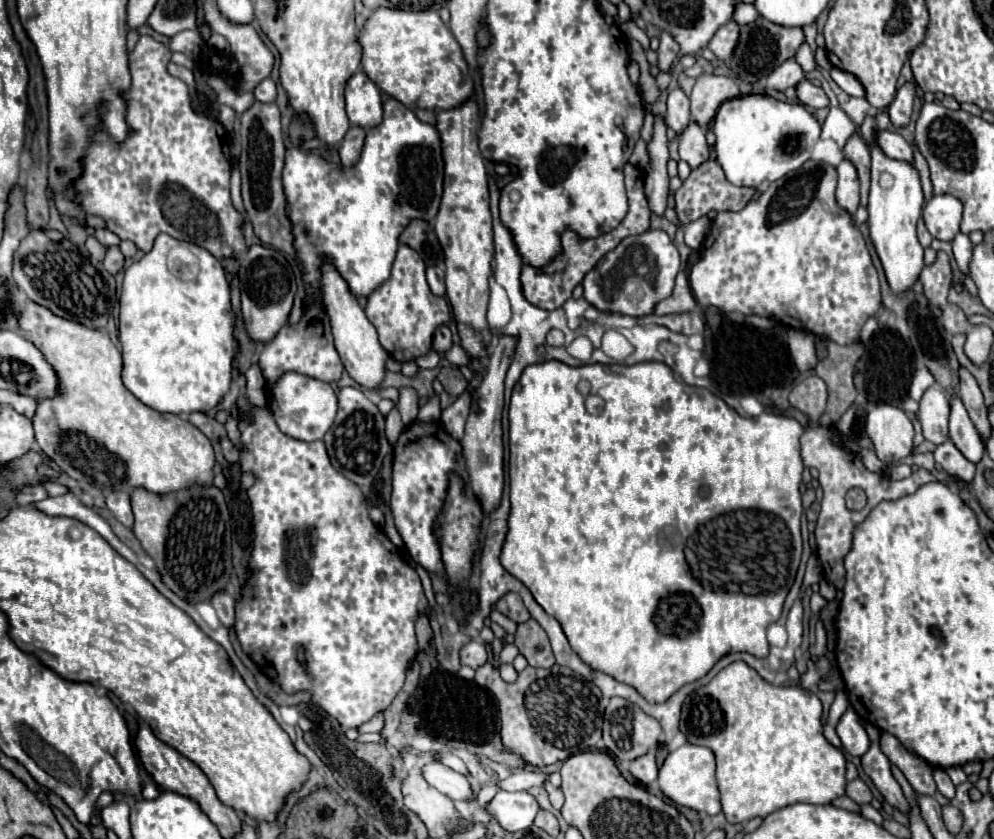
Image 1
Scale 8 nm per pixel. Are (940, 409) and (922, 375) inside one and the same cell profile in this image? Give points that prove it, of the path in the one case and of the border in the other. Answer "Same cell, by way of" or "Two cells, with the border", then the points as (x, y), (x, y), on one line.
Two cells, with the border (919, 401), (921, 400), (921, 397), (924, 395), (924, 392), (930, 386), (937, 385)

